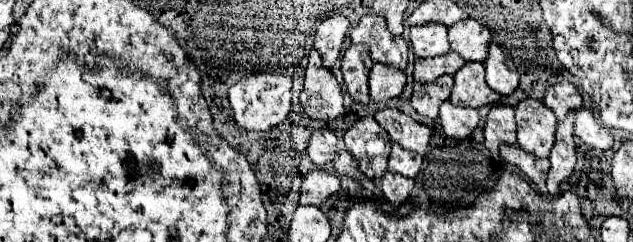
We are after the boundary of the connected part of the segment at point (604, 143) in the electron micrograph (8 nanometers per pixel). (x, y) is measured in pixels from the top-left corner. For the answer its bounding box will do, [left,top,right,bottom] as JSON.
[575,109,613,151]

